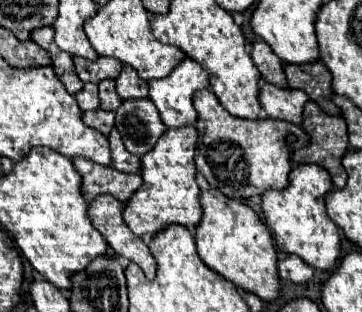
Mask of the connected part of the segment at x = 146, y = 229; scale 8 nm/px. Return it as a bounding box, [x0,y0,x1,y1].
[123,126,201,240]

